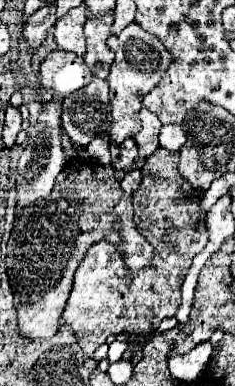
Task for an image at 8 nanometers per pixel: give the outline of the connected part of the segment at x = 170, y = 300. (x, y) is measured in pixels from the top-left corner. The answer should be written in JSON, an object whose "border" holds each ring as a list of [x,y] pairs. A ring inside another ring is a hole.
{"border":[[[156,149],[142,167],[142,185],[134,193],[134,223],[142,237],[154,247],[154,259],[140,271],[130,271],[112,243],[96,243],[88,249],[74,275],[74,289],[62,313],[62,323],[70,325],[78,345],[92,355],[108,335],[138,333],[148,335],[162,319],[174,317],[180,301],[180,285],[196,253],[208,243],[206,215],[200,211],[202,191],[194,189],[178,173],[178,153]]]}

